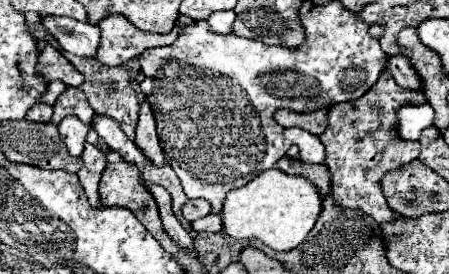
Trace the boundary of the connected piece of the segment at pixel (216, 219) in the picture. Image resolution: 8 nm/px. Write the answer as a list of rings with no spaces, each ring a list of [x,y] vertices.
[[[208,214],[196,222],[192,222],[194,232],[220,232],[222,230],[222,218],[218,214]]]

